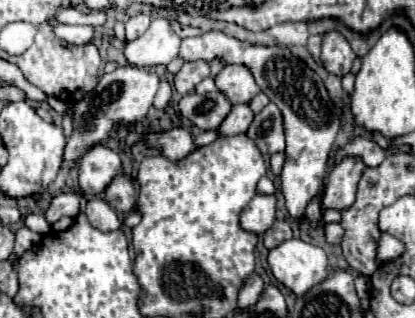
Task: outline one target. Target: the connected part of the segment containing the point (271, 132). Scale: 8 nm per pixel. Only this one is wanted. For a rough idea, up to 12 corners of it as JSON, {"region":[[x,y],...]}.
{"region":[[268,103],[246,135],[264,155],[284,151],[282,115]]}

